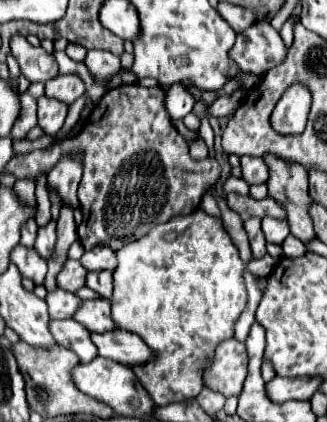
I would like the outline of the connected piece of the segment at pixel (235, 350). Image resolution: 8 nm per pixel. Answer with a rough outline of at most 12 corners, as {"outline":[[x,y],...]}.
{"outline":[[222,340],[204,368],[204,386],[240,396],[248,376],[244,342]]}

